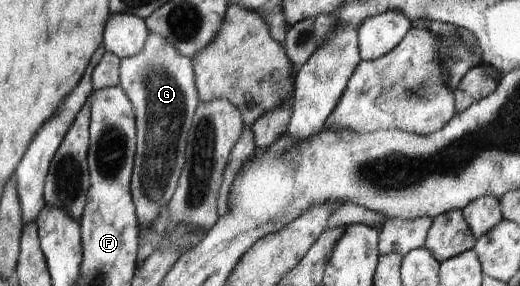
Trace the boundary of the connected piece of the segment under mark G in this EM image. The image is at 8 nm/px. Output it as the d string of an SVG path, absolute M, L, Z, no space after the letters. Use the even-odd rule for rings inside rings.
M148 30L144 46L137 55L120 61L119 87L126 93L135 110L137 126L137 149L131 174L130 192L140 227L149 229L151 222L157 219L163 206L168 206L176 190L179 176L185 161L185 150L191 122L201 97L195 85L192 59L182 56L169 40Z

